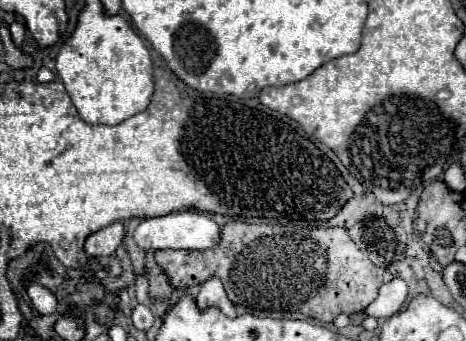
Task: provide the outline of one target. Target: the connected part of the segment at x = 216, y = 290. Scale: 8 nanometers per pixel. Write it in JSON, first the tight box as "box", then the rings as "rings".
{"box":[197,277,235,317],"rings":[[[213,277],[209,281],[205,281],[201,285],[201,291],[197,295],[197,305],[201,309],[207,309],[207,307],[217,307],[221,309],[227,317],[235,317],[235,305],[229,301],[225,289],[223,289],[223,283]]]}

